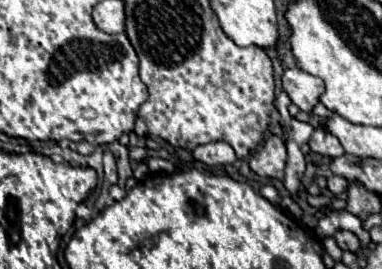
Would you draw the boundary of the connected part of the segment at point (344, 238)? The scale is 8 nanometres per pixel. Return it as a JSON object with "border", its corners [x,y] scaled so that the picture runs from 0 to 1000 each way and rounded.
{"border":[[[890,855],[880,862],[880,900],[895,929],[916,929],[916,937],[937,937],[942,929],[942,892],[927,862],[911,862],[911,855]]]}

